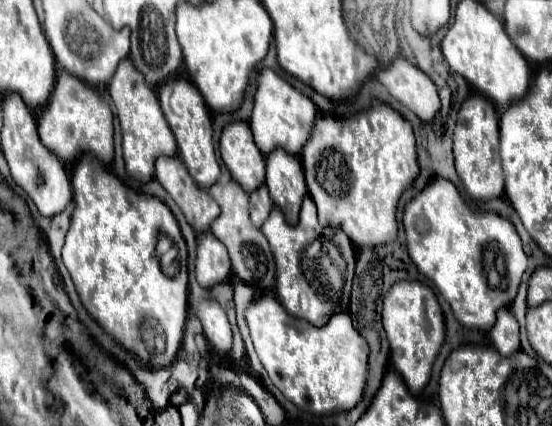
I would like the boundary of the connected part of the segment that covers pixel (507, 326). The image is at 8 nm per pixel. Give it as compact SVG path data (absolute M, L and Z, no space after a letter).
M509 307L497 311L497 321L489 331L489 339L501 355L513 355L519 349L519 323Z

